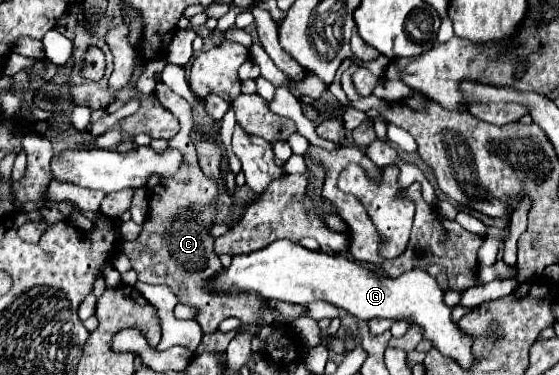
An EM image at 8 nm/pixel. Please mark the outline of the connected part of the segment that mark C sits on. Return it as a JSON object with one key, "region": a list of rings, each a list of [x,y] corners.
{"region":[[[159,84],[155,88],[155,96],[159,98],[159,102],[165,108],[169,108],[173,112],[173,116],[181,124],[179,134],[169,140],[169,148],[177,148],[179,152],[185,152],[183,164],[175,176],[163,178],[161,184],[147,190],[149,216],[143,224],[139,238],[133,242],[123,242],[121,252],[131,260],[133,270],[137,272],[141,282],[165,284],[173,290],[173,294],[179,298],[181,304],[195,306],[199,310],[197,322],[201,324],[205,334],[215,332],[219,322],[229,318],[229,316],[239,318],[247,324],[255,318],[255,312],[263,302],[261,296],[241,292],[239,296],[233,294],[233,296],[223,298],[223,296],[209,294],[209,290],[205,288],[207,280],[223,270],[219,256],[213,252],[215,238],[209,234],[211,226],[215,224],[221,192],[217,188],[217,180],[213,180],[211,176],[205,176],[205,172],[201,172],[195,144],[189,138],[189,132],[193,128],[191,106],[185,98],[177,96],[165,84]]]}

